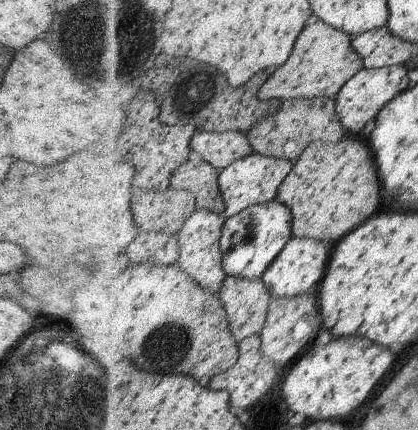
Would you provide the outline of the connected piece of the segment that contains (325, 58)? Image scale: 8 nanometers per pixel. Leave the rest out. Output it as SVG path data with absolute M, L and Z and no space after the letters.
M320 19L306 27L298 39L291 60L272 72L269 82L260 90L260 97L263 100L283 101L296 98L337 98L343 87L365 66L362 59L350 33Z

